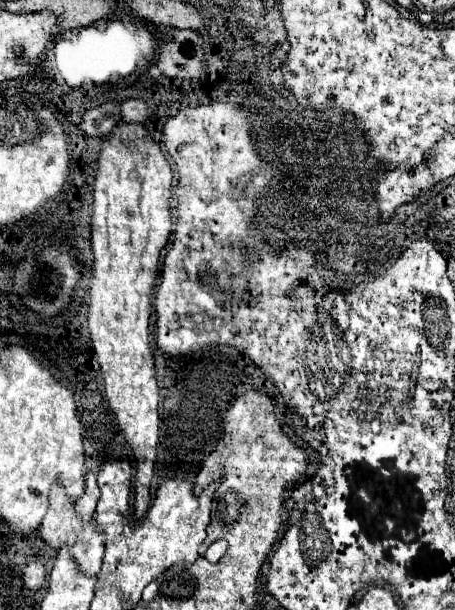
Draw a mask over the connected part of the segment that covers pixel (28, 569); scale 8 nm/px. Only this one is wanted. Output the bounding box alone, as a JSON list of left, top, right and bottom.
[21,562,45,590]

